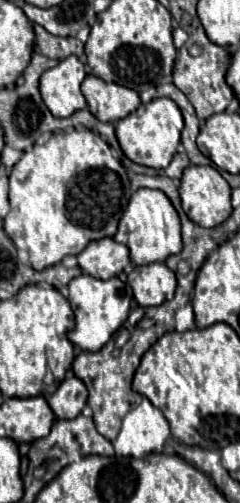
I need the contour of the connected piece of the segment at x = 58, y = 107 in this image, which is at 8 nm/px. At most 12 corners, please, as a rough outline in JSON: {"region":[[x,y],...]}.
{"region":[[76,56],[40,76],[40,96],[54,116],[86,108],[86,68]]}

